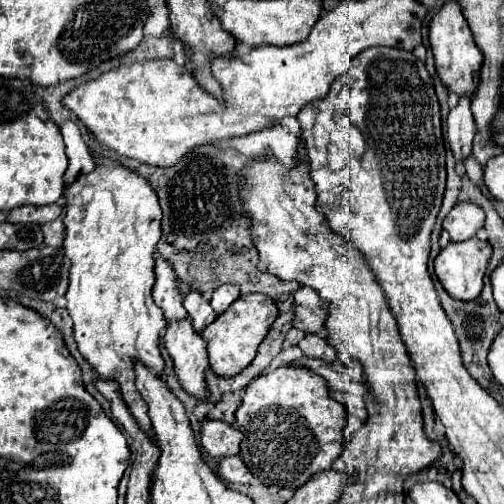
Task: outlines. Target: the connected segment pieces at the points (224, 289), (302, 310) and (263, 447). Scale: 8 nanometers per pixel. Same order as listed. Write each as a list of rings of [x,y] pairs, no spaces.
[[[223,284],[223,286],[219,286],[219,288],[211,294],[211,308],[213,308],[217,314],[221,314],[221,312],[225,312],[239,296],[241,296],[239,286],[235,286],[235,284]]]
[[[293,304],[293,320],[291,324],[303,332],[321,332],[325,324],[325,310],[321,308],[307,308]]]
[[[281,366],[267,374],[257,376],[245,390],[241,406],[237,408],[235,416],[237,416],[235,426],[243,434],[239,456],[247,464],[251,474],[267,486],[299,488],[307,480],[311,480],[313,474],[317,474],[317,466],[319,472],[329,470],[333,460],[343,452],[343,428],[347,422],[345,408],[329,396],[327,384],[323,384],[323,380],[311,370]]]

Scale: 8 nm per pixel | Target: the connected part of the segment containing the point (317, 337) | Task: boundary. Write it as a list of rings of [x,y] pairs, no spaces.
[[[305,334],[305,338],[301,338],[297,346],[303,350],[305,356],[323,358],[325,362],[339,362],[337,350],[327,344],[323,334]]]

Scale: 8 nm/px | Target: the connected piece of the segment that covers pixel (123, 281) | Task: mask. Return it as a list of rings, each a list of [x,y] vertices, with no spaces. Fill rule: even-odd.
[[[95,158],[95,172],[79,176],[73,186],[67,188],[67,216],[65,216],[65,254],[71,260],[71,280],[67,298],[67,310],[73,318],[75,342],[81,356],[91,364],[101,380],[113,380],[119,386],[119,394],[127,404],[139,428],[155,442],[151,424],[147,422],[147,406],[143,406],[141,394],[135,388],[135,362],[147,366],[153,374],[163,376],[165,362],[159,352],[161,330],[165,328],[163,310],[155,306],[151,298],[151,288],[155,284],[153,264],[155,264],[155,244],[161,238],[161,208],[151,184],[135,174],[133,170],[119,166],[111,158]]]

